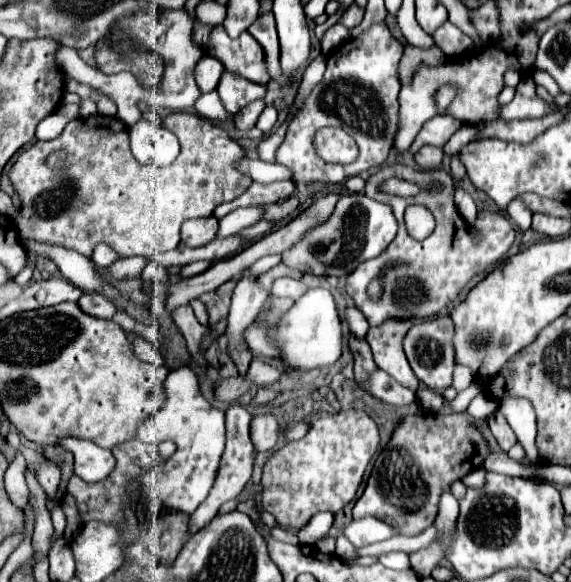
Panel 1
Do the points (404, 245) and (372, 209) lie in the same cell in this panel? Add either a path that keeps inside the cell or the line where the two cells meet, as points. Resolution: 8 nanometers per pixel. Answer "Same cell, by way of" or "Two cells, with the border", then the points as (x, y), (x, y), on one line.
Two cells, with the border (346, 276), (350, 275), (362, 262), (383, 253), (388, 244), (394, 240), (399, 230), (392, 207), (379, 200), (368, 198), (364, 192)

